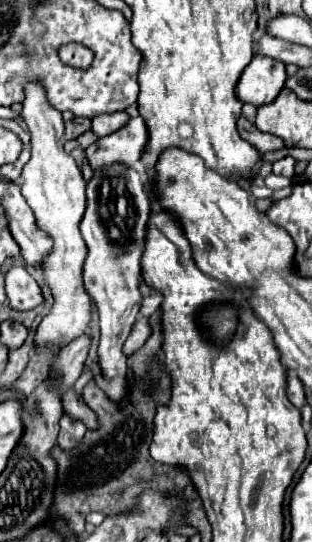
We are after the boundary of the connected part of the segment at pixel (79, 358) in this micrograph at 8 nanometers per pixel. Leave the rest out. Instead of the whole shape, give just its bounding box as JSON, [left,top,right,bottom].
[63,335,91,385]

